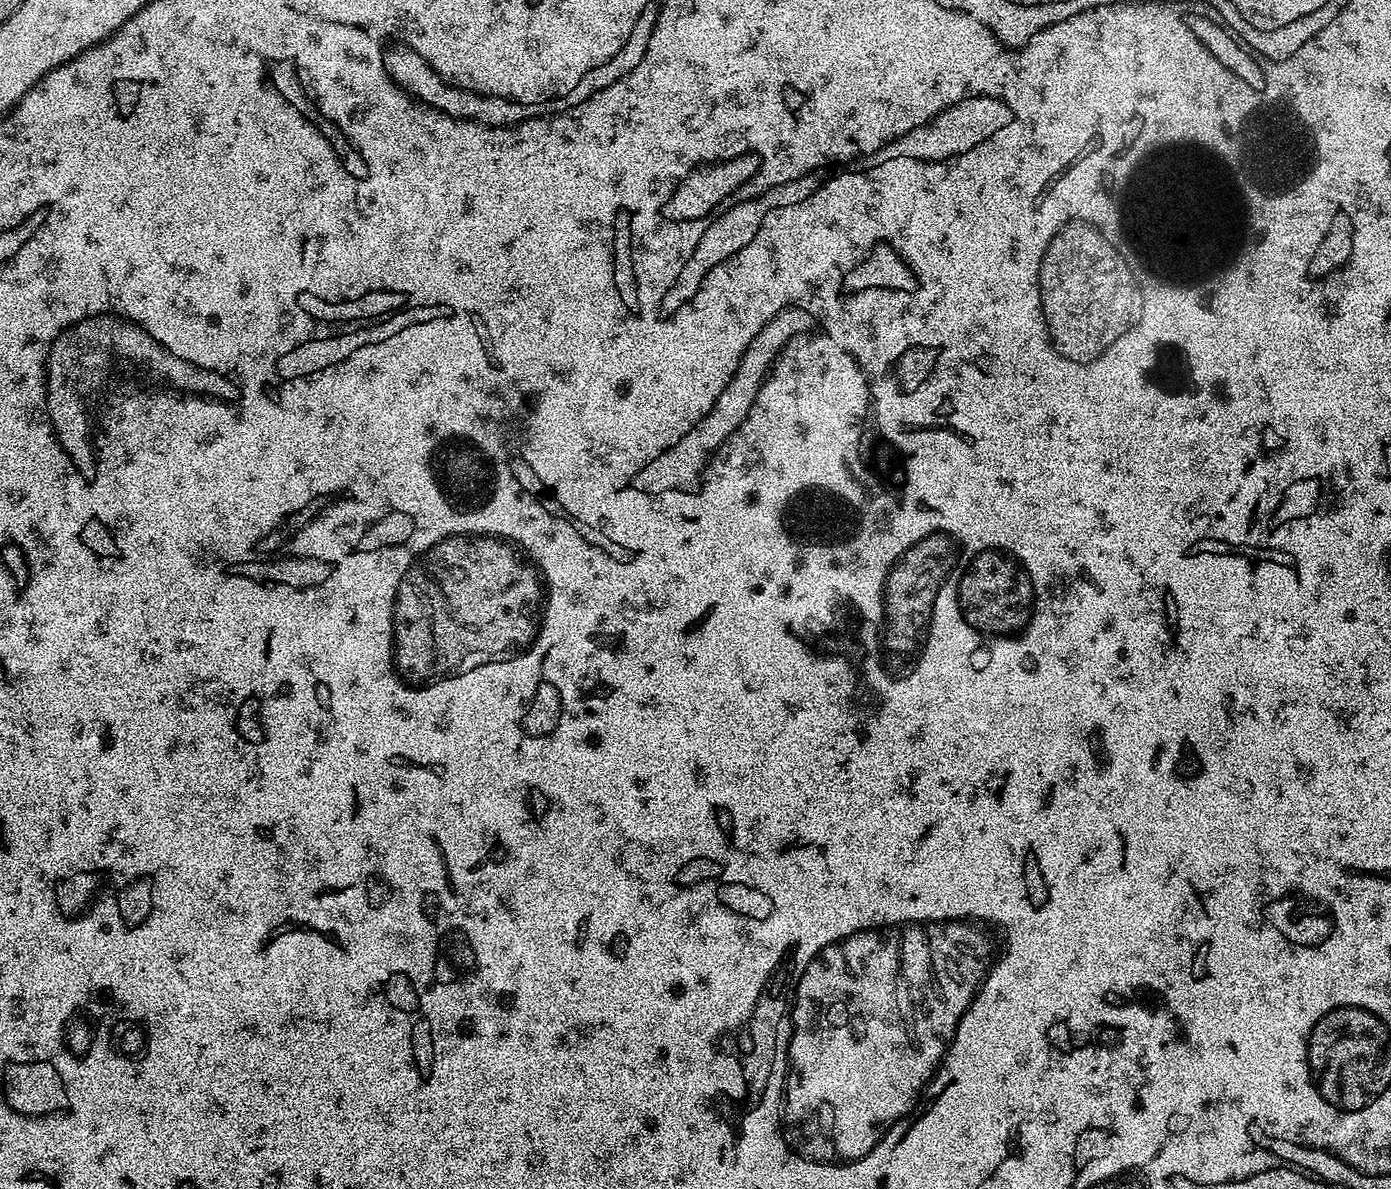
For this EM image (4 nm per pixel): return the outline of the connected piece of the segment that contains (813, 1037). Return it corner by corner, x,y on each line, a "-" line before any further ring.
966,920
913,922
887,928
868,928
864,932
855,932
853,936
847,936
844,940
838,940
835,944
827,944
808,963
804,973
796,981
794,999
791,1001
792,1037
788,1039
788,1066
782,1105
784,1139
796,1155
805,1156
806,1159
814,1160
818,1164
850,1164
853,1160
861,1160
880,1141
880,1137
886,1135
892,1125
905,1119
915,1109
948,1050
962,1014
966,1014
970,1002
980,989
980,983
992,967
992,940
983,930
985,931
979,923

